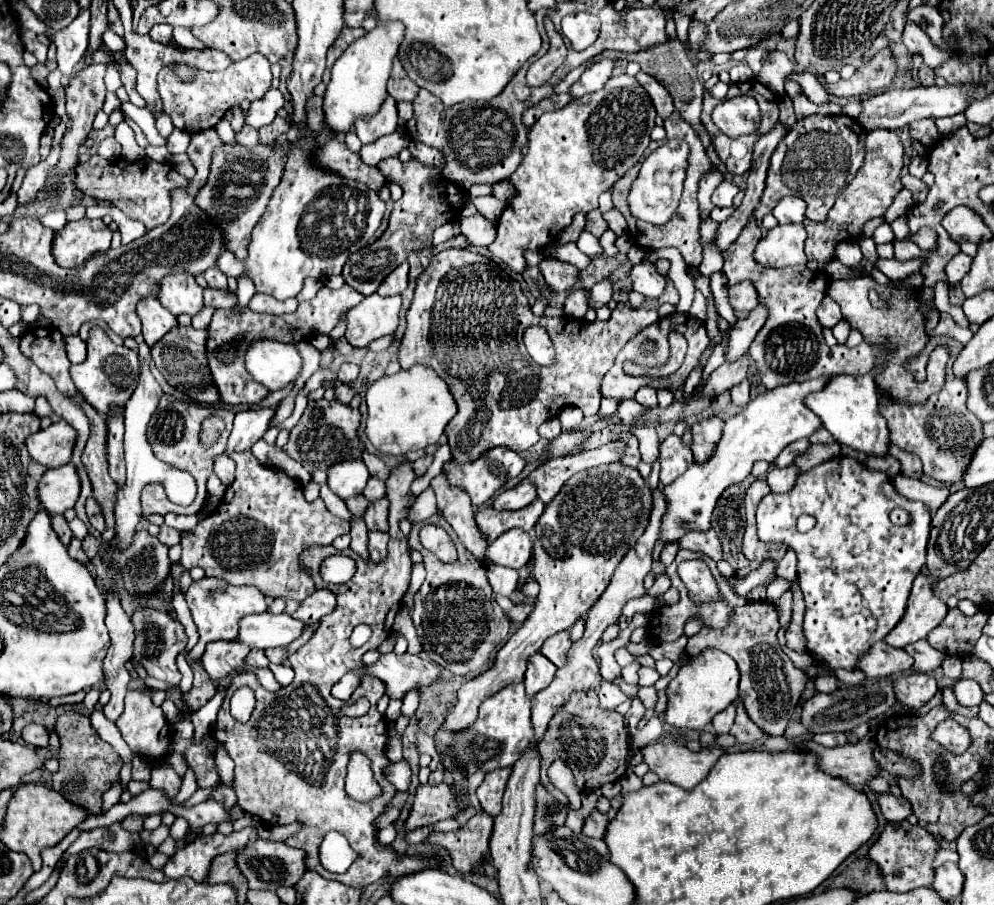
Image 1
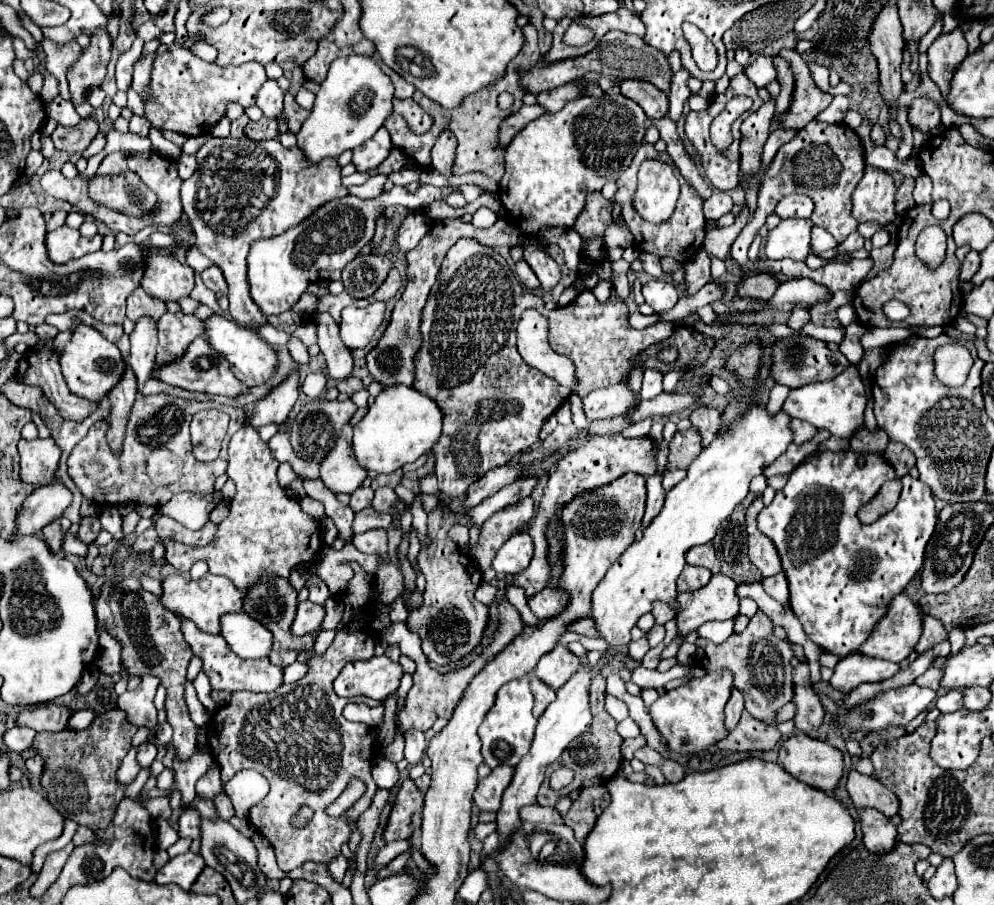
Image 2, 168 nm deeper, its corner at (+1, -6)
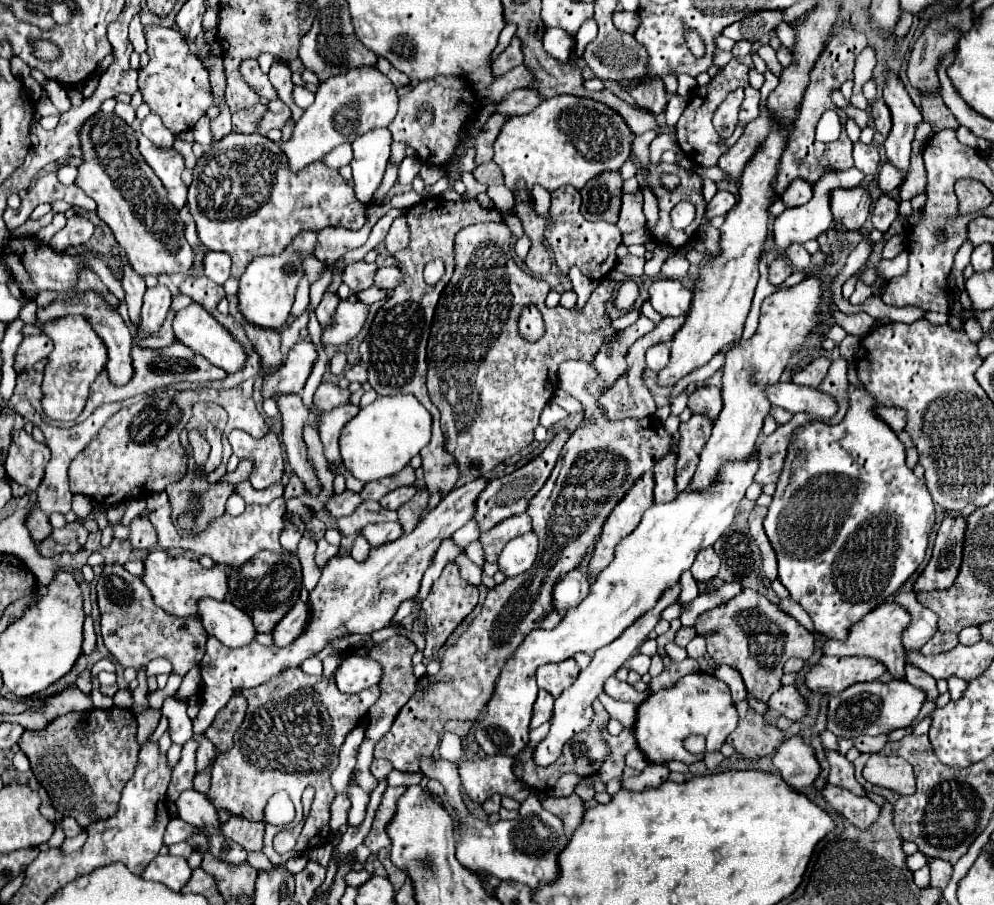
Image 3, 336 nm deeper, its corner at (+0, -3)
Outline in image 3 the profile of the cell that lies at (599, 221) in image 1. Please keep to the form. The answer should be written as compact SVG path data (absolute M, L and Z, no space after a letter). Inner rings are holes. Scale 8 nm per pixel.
M606 171L594 177L588 185L580 189L582 215L586 219L602 219L606 223L616 223L620 211L622 183L624 181L620 177L620 171Z

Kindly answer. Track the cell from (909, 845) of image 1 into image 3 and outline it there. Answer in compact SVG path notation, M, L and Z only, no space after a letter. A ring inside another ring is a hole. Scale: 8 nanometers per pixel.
M826 783L822 789L822 797L838 811L842 813L850 823L854 823L858 829L868 829L880 813L880 807L872 803L868 797L852 795L850 791Z

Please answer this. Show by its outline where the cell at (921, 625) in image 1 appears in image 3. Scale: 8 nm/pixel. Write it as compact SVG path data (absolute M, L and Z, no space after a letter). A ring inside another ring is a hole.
M882 603L876 609L872 609L862 621L858 621L854 627L850 627L850 635L846 641L834 641L828 639L822 647L824 655L838 655L838 657L872 657L878 659L882 665L886 665L888 673L894 679L904 679L904 647L902 647L902 631L910 625L910 615L904 607L896 603Z

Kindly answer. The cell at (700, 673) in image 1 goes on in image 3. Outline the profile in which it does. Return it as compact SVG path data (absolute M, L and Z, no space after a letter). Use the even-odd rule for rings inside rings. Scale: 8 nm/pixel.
M690 673L676 681L670 689L660 689L650 693L646 701L638 707L632 733L638 749L644 753L646 761L664 765L668 761L682 761L686 765L702 761L704 755L692 755L684 749L684 739L690 735L706 737L706 753L720 751L726 737L736 729L738 713L730 699L730 689L722 685L714 675L708 673Z

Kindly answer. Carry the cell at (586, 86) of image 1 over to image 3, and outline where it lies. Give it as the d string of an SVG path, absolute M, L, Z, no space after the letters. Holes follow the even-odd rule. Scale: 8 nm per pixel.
M516 89L514 93L508 93L498 105L496 105L496 113L502 115L526 115L530 113L536 105L540 103L540 97L534 89Z

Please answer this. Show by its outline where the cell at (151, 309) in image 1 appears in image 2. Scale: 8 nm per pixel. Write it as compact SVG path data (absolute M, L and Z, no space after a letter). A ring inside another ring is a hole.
M137 288L127 298L127 318L129 320L141 320L141 316L153 316L153 320L159 320L167 312L167 306L155 298L151 298L143 288Z

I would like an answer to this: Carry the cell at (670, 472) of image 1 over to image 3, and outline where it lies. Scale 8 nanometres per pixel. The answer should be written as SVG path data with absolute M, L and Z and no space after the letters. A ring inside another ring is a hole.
M692 415L690 421L680 423L680 447L678 447L678 461L676 461L676 489L678 493L684 491L698 465L698 457L702 447L706 445L710 431L714 427L712 419L706 419L706 415Z

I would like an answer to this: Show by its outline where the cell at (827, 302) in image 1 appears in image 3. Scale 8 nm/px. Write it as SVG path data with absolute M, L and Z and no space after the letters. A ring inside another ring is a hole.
M834 307L834 309L832 309L832 315L834 315L836 323L846 329L846 333L852 333L852 335L856 335L856 337L864 337L864 335L870 331L870 327L874 325L874 319L872 319L870 315L866 315L866 313L844 315L844 313L840 313L840 311Z

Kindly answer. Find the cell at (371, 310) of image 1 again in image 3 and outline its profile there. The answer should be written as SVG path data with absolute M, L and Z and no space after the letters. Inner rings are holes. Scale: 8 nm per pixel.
M340 301L332 323L328 327L322 327L322 343L324 345L342 345L348 343L352 337L356 337L366 321L368 305L364 303L350 303Z

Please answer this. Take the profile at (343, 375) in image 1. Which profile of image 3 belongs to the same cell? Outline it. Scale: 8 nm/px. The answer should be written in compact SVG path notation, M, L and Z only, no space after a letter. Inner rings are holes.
M324 291L324 297L322 297L320 305L316 307L316 315L318 315L320 325L328 325L328 323L332 321L330 317L334 315L334 311L336 311L338 303L340 303L338 293L334 293L334 291Z

